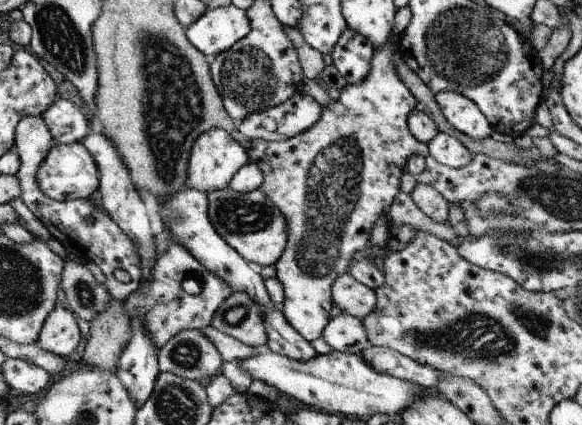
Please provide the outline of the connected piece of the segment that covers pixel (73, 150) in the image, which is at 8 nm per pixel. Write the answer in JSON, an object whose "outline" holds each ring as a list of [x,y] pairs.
{"outline":[[[81,142],[57,144],[50,149],[42,167],[38,169],[38,184],[43,193],[60,202],[87,200],[98,194],[101,188],[101,170],[90,150]]]}

